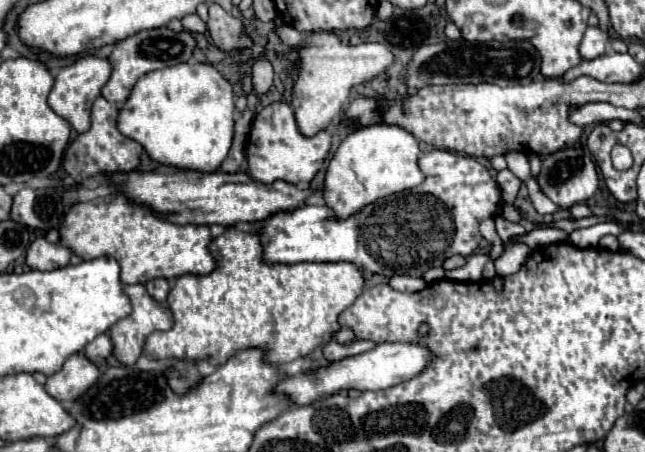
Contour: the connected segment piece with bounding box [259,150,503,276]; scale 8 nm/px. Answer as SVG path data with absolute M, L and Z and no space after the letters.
M431 150L421 156L419 166L423 170L425 182L387 196L379 198L373 204L361 208L349 218L337 218L335 212L327 206L303 206L295 212L279 212L267 220L267 226L259 232L265 246L265 262L281 262L281 264L297 264L297 262L351 262L359 266L363 272L395 276L423 276L423 272L431 266L441 266L445 258L453 254L469 256L479 242L483 240L479 232L479 224L487 218L501 216L503 198L497 180L489 174L489 170L473 156L457 154L449 150Z

